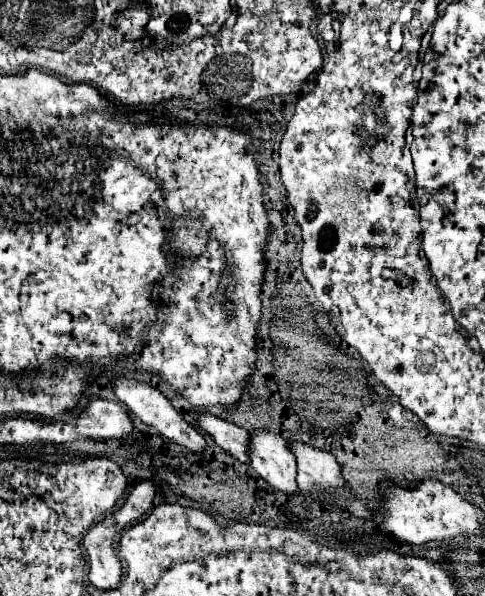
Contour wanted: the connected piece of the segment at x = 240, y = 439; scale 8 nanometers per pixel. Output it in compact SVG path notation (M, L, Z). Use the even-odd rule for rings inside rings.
M200 414L198 416L198 426L208 432L214 442L224 448L228 454L232 454L236 460L240 462L248 462L248 440L250 440L250 432L242 430L240 426L234 426L222 418L216 418L212 414Z

